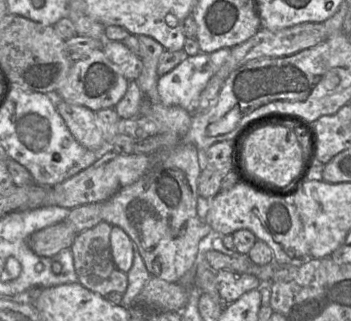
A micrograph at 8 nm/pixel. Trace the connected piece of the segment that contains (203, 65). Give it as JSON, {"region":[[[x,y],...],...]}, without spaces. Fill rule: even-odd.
{"region":[[[221,48],[212,53],[187,56],[173,70],[159,77],[157,89],[161,102],[167,106],[182,107],[190,114],[195,113],[202,91],[230,53],[230,48]]]}

